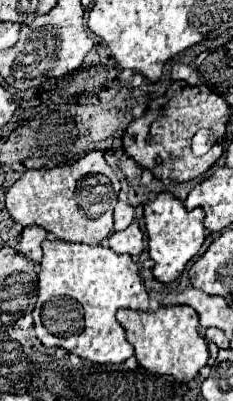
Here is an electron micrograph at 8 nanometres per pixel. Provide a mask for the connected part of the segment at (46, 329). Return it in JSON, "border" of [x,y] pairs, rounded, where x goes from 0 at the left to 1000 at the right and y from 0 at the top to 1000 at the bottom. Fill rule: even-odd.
{"border":[[[193,599],[185,648],[167,658],[167,738],[142,773],[150,833],[202,868],[279,868],[356,898],[416,908],[519,908],[562,893],[571,863],[536,848],[536,823],[494,803],[511,768],[562,768],[597,778],[639,773],[639,733],[605,703],[588,658],[554,633],[502,633],[459,613],[382,613],[279,599]]]}

